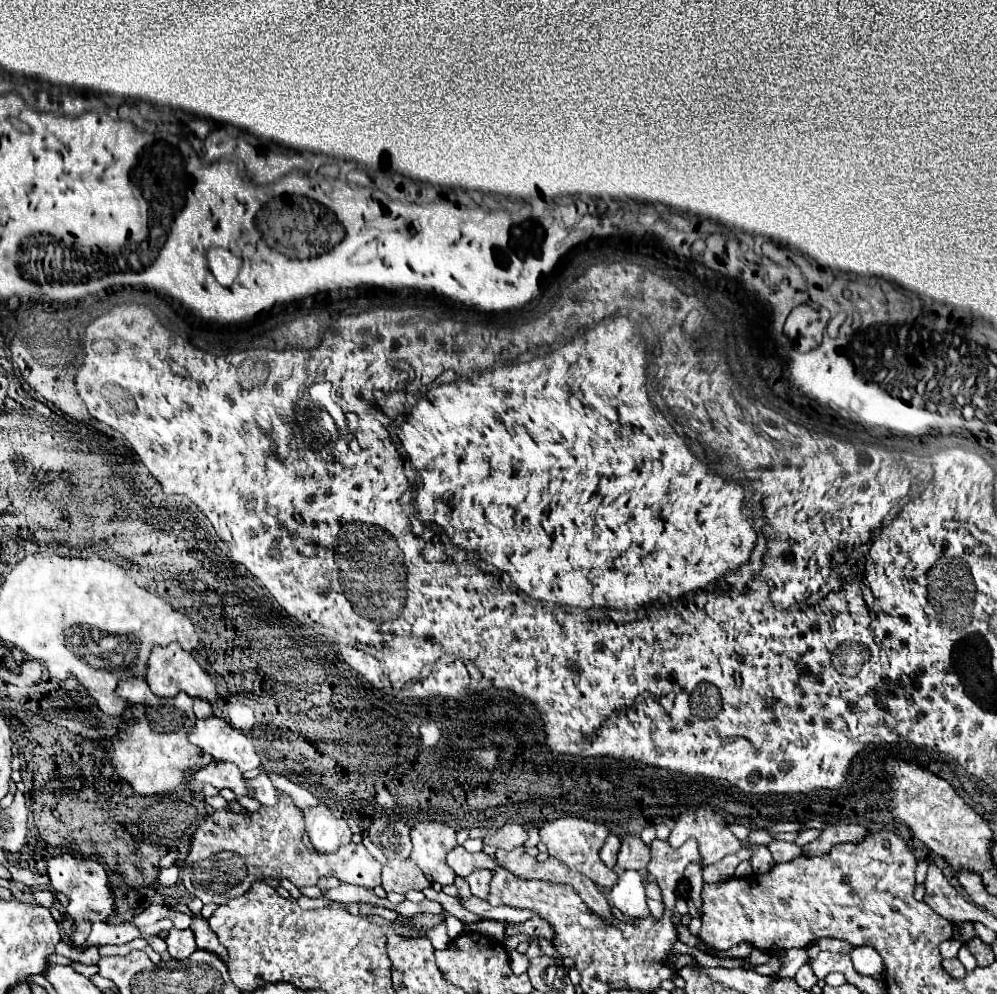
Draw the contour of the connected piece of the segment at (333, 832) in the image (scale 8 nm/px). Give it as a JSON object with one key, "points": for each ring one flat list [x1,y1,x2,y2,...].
{"points":[[326,806,304,808,304,818,310,842,318,852,336,852,352,838,352,830,346,820,332,816]]}

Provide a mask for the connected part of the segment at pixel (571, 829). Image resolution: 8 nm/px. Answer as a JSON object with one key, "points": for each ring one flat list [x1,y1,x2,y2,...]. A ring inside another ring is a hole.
{"points":[[558,818,552,822,544,822,540,828,540,838,548,846,548,852,552,858,564,862,570,870,578,870,578,872,590,876,602,888,610,888,616,884,614,870,608,868,598,856,608,834,610,834,610,830,604,824,596,824,596,822,590,822,584,818]]}

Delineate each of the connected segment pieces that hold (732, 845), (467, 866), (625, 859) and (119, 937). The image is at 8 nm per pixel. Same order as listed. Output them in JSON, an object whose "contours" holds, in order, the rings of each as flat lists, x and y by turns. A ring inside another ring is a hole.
{"contours":[[[696,808,684,812,678,818,668,842,678,848,690,838,698,840,704,866,714,864,726,854,740,850,740,840,728,830,726,820,710,808]],[[456,846,448,854,448,864,458,872,458,876,468,876,470,872,474,872,478,868,486,868,490,872,496,872,502,868,502,864,496,860,496,856,488,856,486,852,470,854,462,846]],[[622,836,618,852,618,866,624,870,644,870,650,860,650,848,640,840,640,836]],[[98,924,92,928,88,942,82,944,80,952,92,948,92,946,104,946,104,944,126,944,130,940,138,938,136,924]]]}

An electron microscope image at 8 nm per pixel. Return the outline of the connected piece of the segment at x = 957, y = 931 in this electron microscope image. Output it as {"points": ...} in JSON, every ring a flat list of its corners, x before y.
{"points":[[964,922,964,924,958,924,958,926,954,928,954,940,960,940,962,944,970,942,970,940,972,940,974,936,976,936,976,934,974,934,974,926,972,926,970,922]]}

